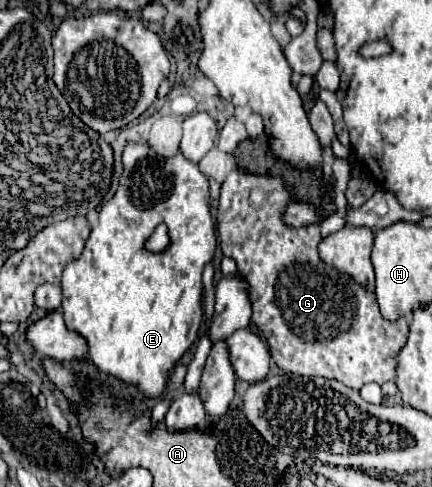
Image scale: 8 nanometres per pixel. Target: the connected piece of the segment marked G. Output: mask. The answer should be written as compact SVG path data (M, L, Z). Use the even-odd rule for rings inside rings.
M238 171L238 209L218 209L216 213L216 221L218 221L218 237L220 237L220 247L222 247L222 253L232 257L236 263L238 263L238 275L242 279L246 279L248 283L248 299L252 303L252 323L256 325L256 329L264 335L264 339L268 341L270 345L270 353L272 353L272 359L276 361L276 365L286 371L286 373L298 373L298 375L312 375L312 377L326 377L326 379L338 379L342 381L344 385L348 387L354 387L354 389L360 389L362 385L366 383L386 383L386 381L392 381L396 377L396 355L400 353L402 345L406 345L406 339L408 339L408 323L404 317L400 317L398 321L386 321L382 319L380 311L378 311L378 303L376 303L376 297L374 293L368 293L364 287L360 287L356 281L352 281L348 275L342 275L338 273L334 267L326 265L320 257L318 257L318 243L320 243L320 225L318 223L312 223L312 225L306 225L306 227L300 227L300 229L292 229L292 227L286 227L282 223L282 211L288 203L290 195L282 183L282 179L278 177L258 177L258 175L248 175L248 173L240 173Z

